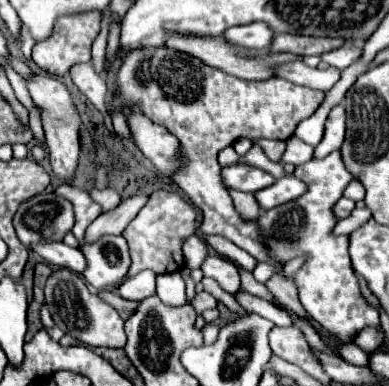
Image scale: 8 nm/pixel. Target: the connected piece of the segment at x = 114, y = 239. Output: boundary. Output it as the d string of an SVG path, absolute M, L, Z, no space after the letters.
M102 236L90 246L82 248L88 270L84 272L86 282L94 288L104 290L108 286L120 286L130 270L130 254L124 236Z

